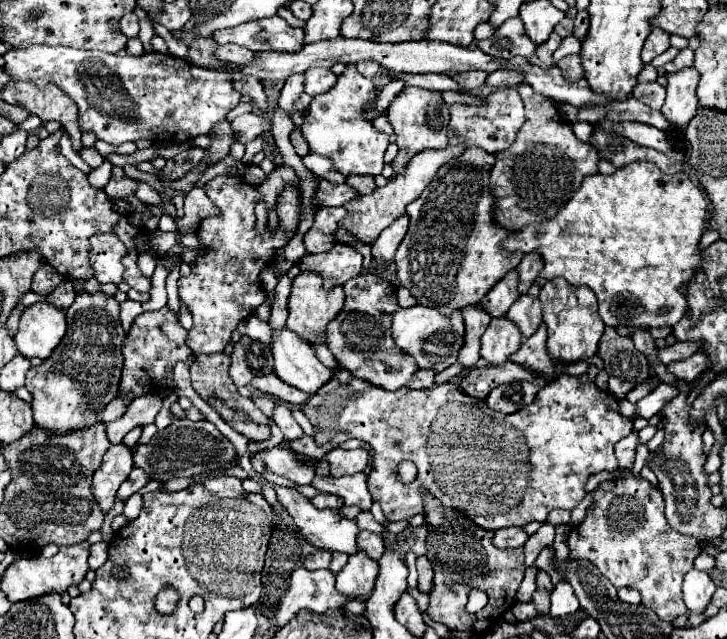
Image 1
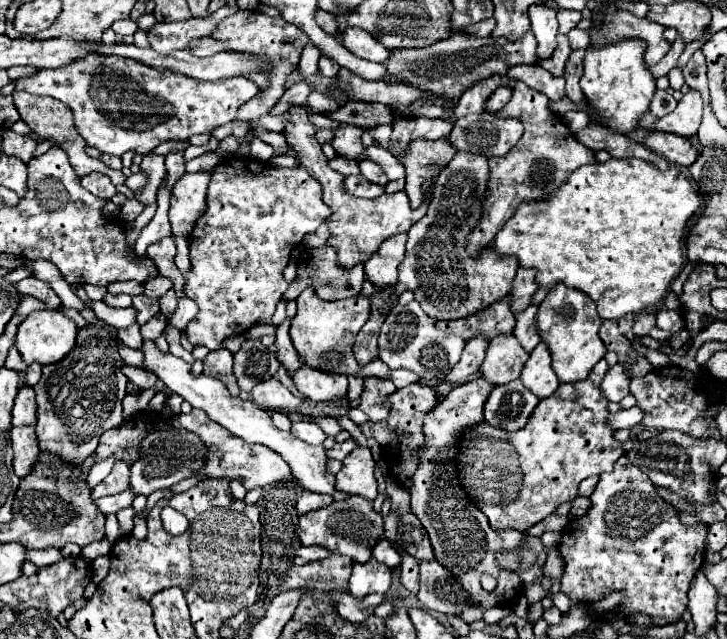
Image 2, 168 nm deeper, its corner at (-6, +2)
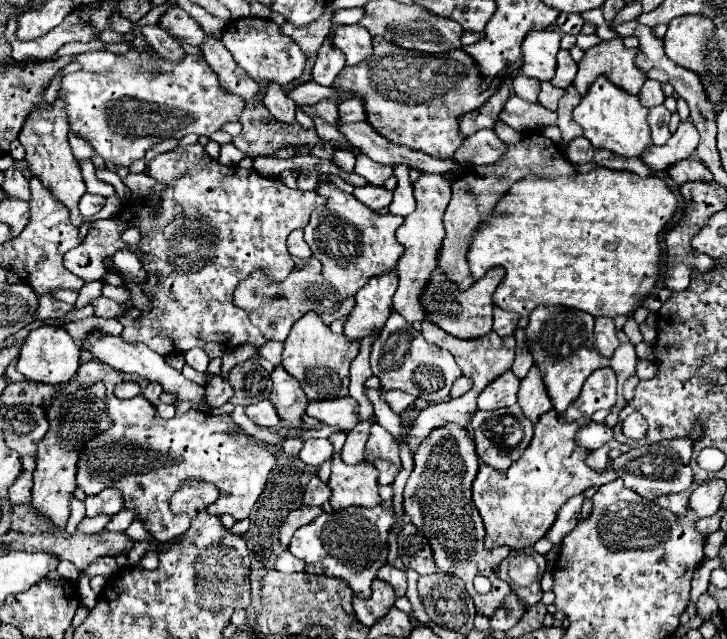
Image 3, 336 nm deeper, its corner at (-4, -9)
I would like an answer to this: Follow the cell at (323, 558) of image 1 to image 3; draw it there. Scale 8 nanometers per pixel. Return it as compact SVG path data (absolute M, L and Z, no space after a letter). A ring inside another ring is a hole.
M285 550L285 552L277 558L277 562L275 562L275 570L285 572L285 574L291 574L291 572L303 572L303 566L305 566L305 562L299 560L299 558L295 558L289 550Z

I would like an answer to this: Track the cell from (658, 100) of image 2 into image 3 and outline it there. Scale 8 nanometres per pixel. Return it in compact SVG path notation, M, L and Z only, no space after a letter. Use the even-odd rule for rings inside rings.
M665 106L649 108L647 122L649 122L651 138L653 138L655 146L661 146L661 144L665 144L669 140L669 136L671 136L671 132L669 132L669 118L671 118L671 112Z

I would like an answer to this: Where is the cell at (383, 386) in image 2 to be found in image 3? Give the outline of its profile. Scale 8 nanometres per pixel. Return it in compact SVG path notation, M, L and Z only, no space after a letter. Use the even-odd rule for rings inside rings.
M379 424L371 426L371 438L367 440L365 460L371 462L379 470L379 484L389 486L393 484L397 472L401 470L399 458L399 444L397 440Z

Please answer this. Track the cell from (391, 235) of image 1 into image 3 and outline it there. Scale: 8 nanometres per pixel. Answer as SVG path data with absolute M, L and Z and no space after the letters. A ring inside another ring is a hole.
M395 272L371 278L355 296L355 308L345 320L343 334L347 340L361 342L367 336L377 336L391 314L391 298L397 290Z

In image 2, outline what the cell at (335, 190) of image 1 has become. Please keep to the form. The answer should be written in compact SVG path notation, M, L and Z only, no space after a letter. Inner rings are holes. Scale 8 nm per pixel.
M363 175L345 177L343 187L345 187L345 191L347 191L349 195L355 195L355 197L369 197L369 199L373 199L373 197L379 197L381 193L385 193L383 187L369 183Z

